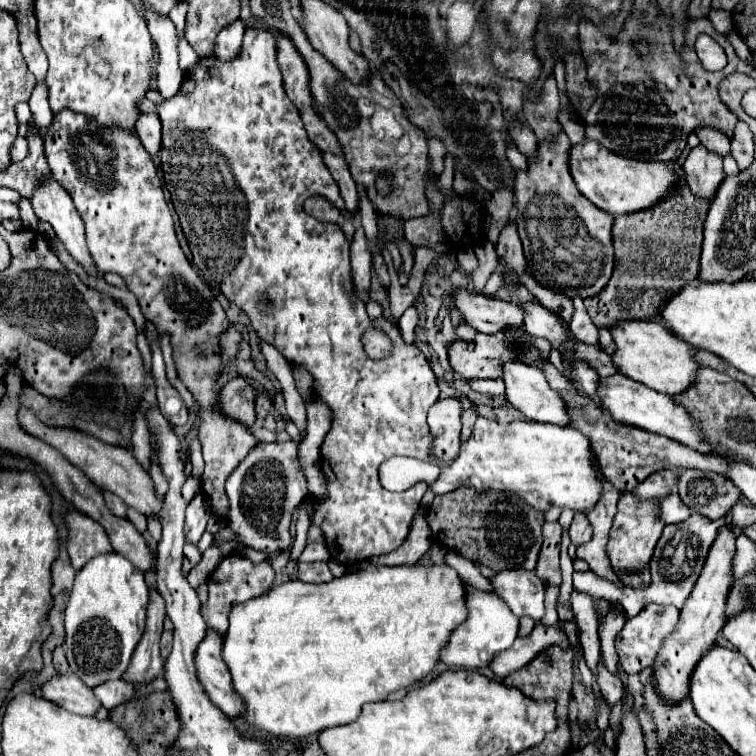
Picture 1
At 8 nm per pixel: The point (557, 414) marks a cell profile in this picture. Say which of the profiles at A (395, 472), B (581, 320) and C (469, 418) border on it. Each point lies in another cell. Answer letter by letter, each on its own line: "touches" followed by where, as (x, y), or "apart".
A: apart
B: apart
C: apart

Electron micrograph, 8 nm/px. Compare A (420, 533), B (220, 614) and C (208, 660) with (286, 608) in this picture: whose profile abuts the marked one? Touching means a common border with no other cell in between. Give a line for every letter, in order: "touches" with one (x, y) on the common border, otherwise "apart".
A: touches (393, 565)
B: touches (242, 602)
C: touches (231, 678)

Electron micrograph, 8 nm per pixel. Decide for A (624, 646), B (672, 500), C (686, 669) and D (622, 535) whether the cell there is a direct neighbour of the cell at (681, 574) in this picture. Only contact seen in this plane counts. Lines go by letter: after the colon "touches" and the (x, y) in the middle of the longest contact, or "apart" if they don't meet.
A: touches (654, 603)
B: touches (679, 521)
C: touches (703, 565)
D: touches (660, 534)

